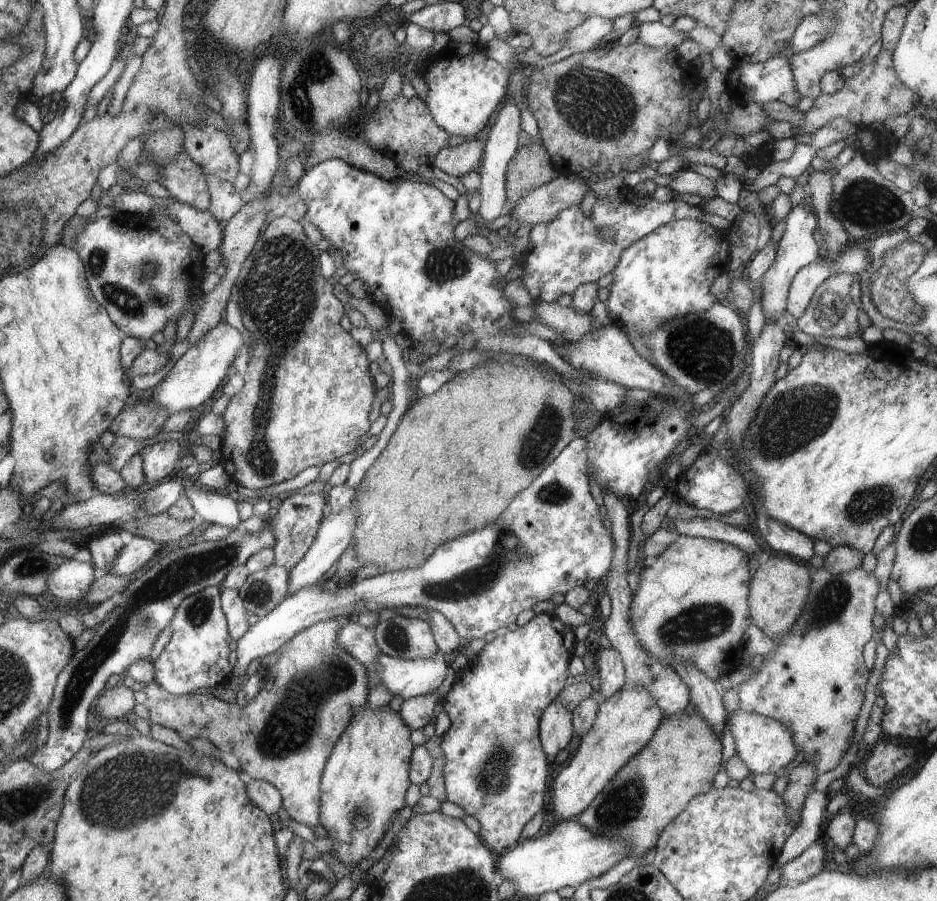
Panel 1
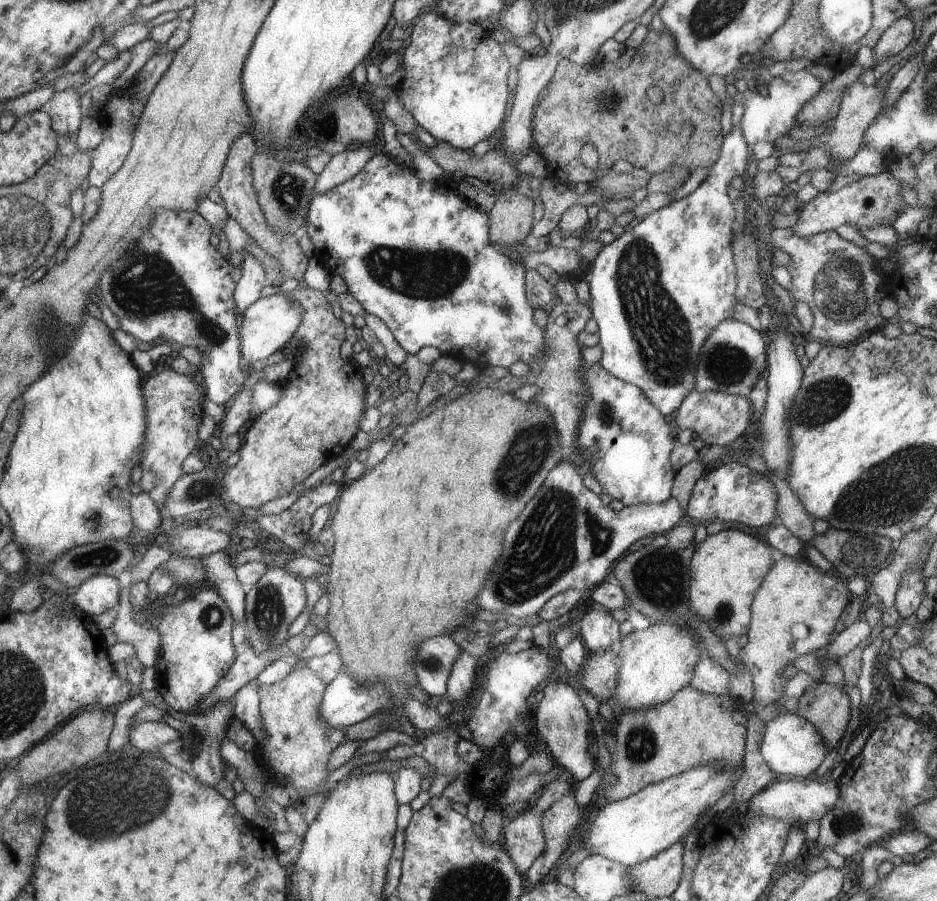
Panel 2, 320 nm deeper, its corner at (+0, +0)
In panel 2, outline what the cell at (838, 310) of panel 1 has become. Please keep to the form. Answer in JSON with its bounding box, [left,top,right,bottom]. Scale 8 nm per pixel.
[770,228,886,345]

